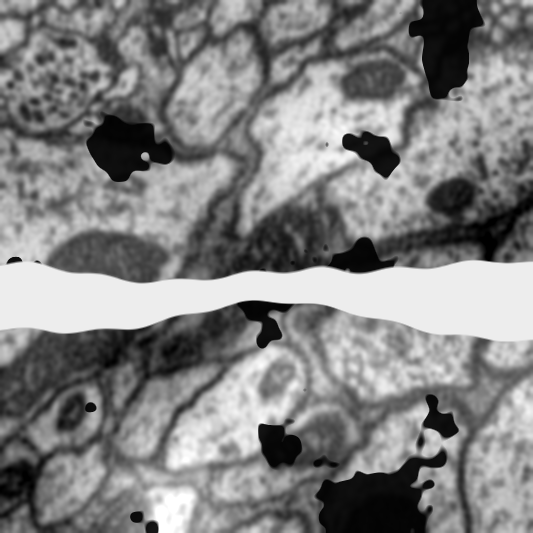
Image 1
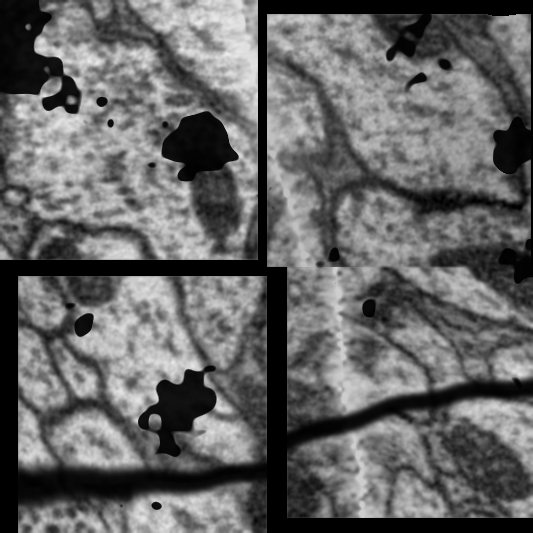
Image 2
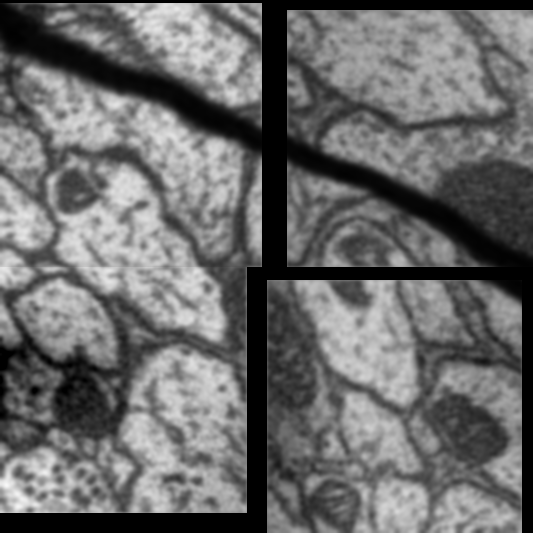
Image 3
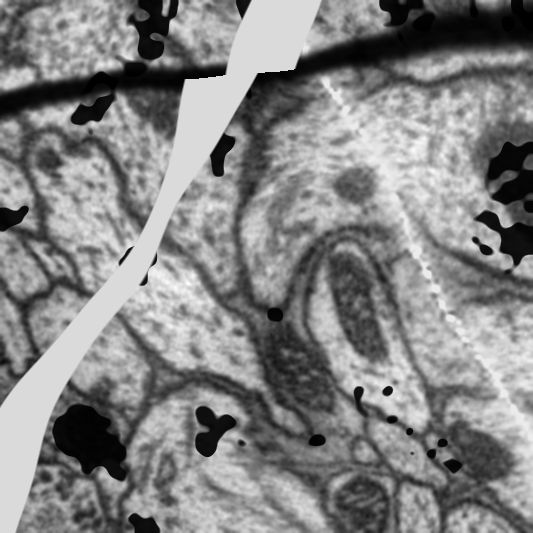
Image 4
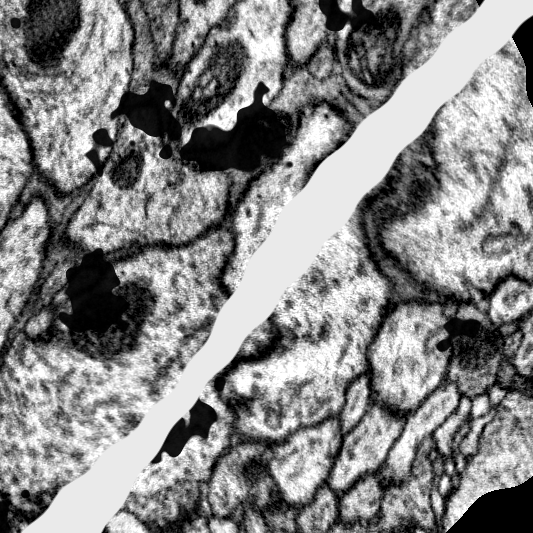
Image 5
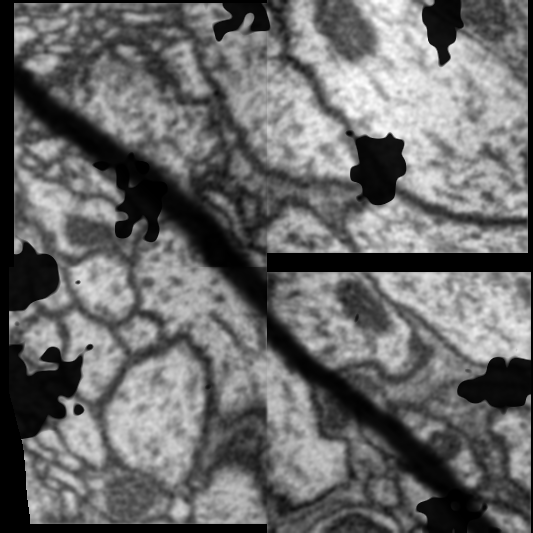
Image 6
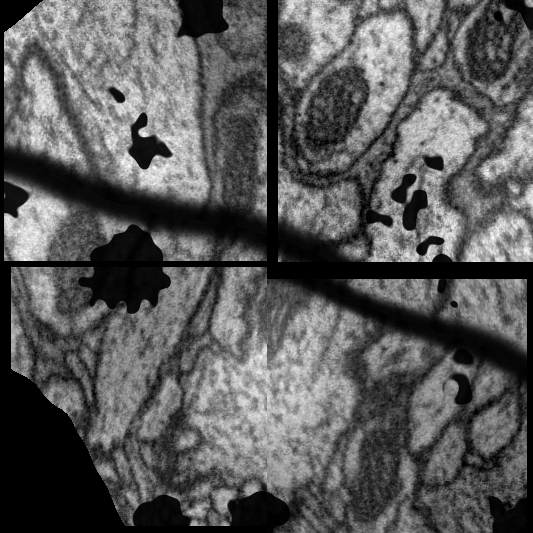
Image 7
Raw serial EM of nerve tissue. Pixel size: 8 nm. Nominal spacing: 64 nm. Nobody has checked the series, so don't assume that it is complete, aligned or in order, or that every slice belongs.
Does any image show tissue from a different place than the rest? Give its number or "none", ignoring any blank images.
none

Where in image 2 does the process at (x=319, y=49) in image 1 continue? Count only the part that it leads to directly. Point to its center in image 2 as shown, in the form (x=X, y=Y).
(x=84, y=382)

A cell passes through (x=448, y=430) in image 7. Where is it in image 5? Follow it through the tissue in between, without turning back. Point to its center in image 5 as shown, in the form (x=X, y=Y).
(x=314, y=521)

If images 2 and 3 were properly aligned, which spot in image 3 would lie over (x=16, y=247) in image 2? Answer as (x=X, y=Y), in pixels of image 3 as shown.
(x=25, y=177)

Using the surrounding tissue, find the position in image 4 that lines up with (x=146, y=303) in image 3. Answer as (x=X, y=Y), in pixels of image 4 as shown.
(x=172, y=340)

